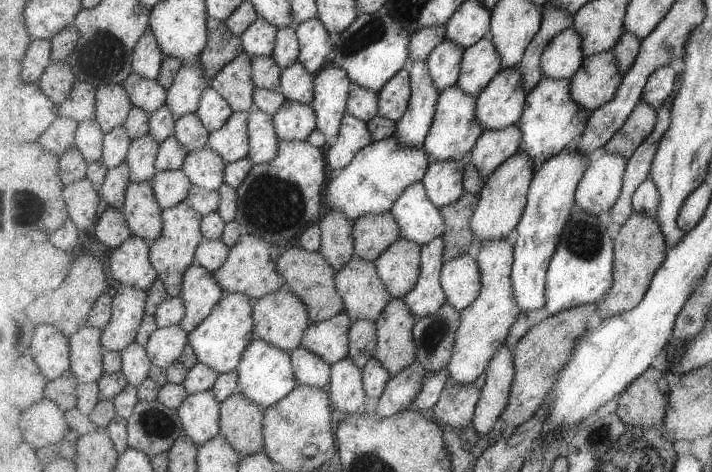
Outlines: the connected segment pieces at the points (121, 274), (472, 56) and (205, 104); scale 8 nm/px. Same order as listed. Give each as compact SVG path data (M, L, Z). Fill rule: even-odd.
M131 236L129 241L113 250L109 257L111 277L120 285L148 292L159 279L159 272L150 259L150 246L147 240Z
M488 36L464 51L461 62L461 77L457 86L469 94L479 96L483 90L503 71L503 62L497 54L493 40Z
M212 87L207 88L201 96L201 103L197 110L197 116L201 118L203 126L211 134L220 130L233 117L233 108L229 102Z

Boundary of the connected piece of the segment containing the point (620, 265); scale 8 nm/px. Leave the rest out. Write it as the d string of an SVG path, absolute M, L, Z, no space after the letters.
M635 212L623 224L619 234L614 239L614 246L613 288L609 290L609 294L605 294L605 298L601 298L598 302L602 319L623 314L623 312L630 312L641 304L641 300L645 298L645 294L647 294L653 281L653 276L663 266L669 250L658 221L647 216L647 214L643 214L643 212Z

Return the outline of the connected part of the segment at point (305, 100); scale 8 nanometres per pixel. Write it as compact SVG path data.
M298 61L293 66L283 69L280 91L291 102L311 105L315 97L315 78L317 78L317 74L311 74Z

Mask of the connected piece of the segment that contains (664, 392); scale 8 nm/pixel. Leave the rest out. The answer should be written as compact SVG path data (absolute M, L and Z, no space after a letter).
M649 368L620 395L615 413L627 426L661 428L669 402L667 372Z

